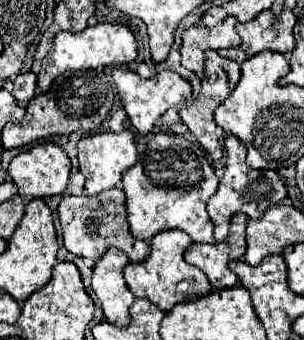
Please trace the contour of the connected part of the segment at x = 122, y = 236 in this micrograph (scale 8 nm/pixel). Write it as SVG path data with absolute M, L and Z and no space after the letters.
M110 188L96 196L64 196L58 204L58 218L64 232L64 248L74 256L96 262L110 246L126 252L130 262L142 262L150 254L150 246L130 234L126 220L126 198L120 188Z

